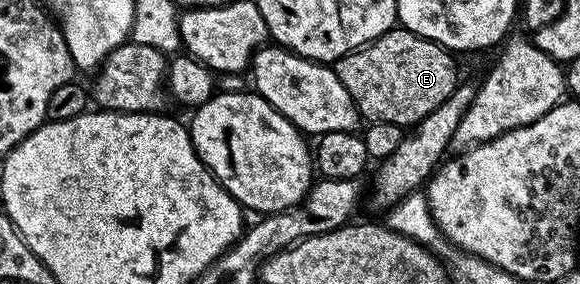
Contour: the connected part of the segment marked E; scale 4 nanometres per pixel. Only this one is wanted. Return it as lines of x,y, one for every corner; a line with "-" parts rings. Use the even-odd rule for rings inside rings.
396,25
372,43
341,57
333,66
364,120
389,121
407,129
429,117
460,85
455,59
456,56
441,44

